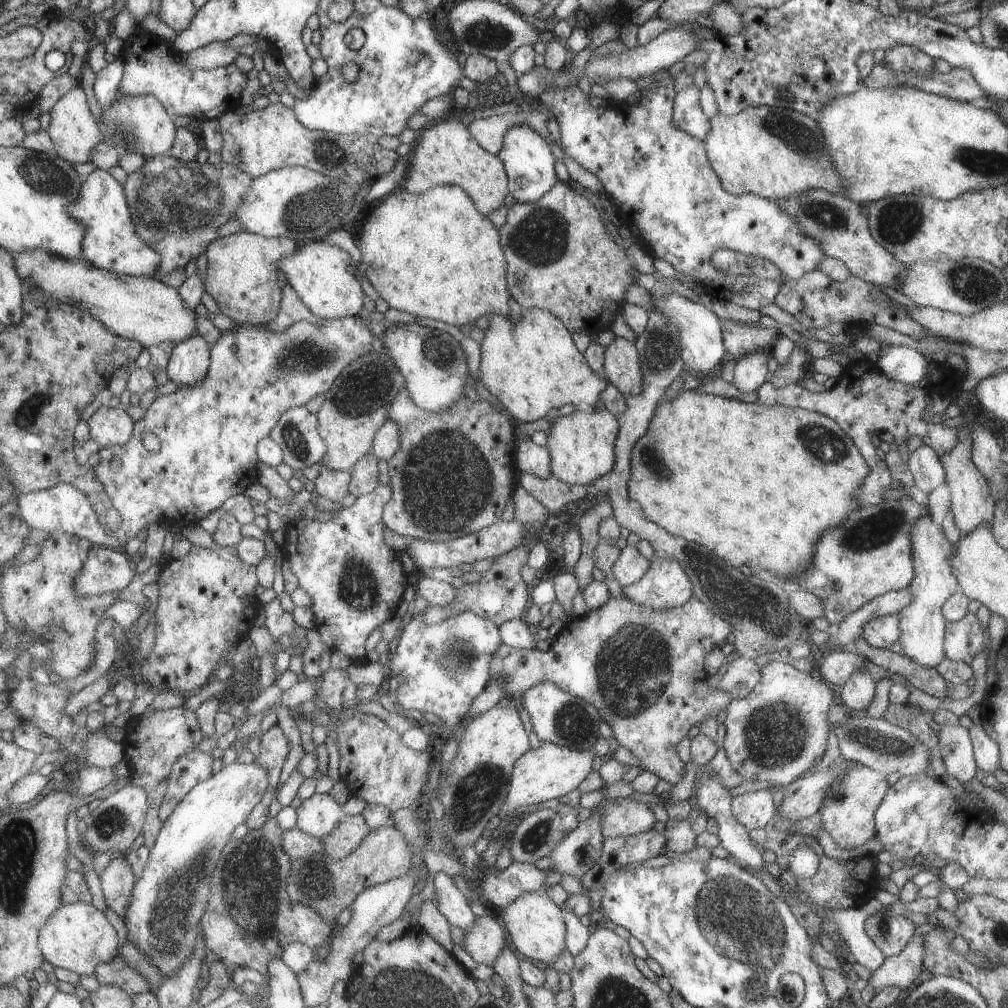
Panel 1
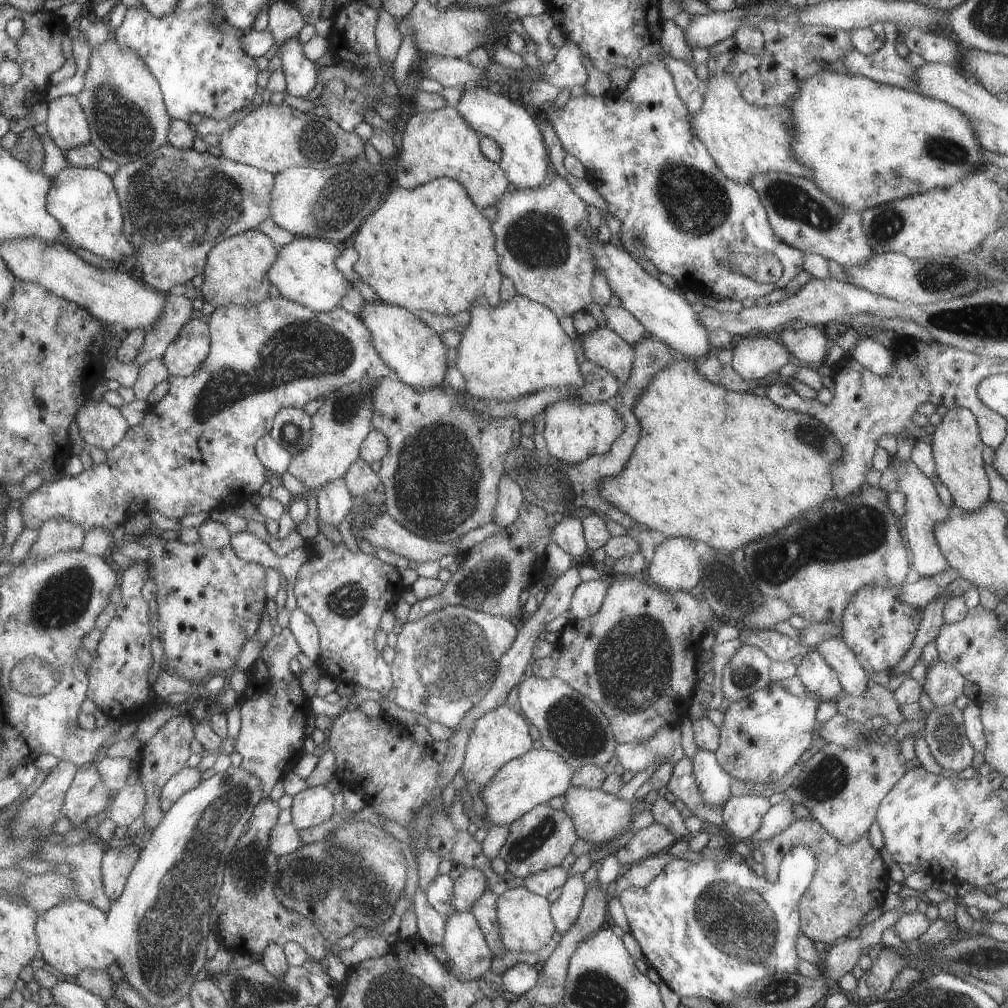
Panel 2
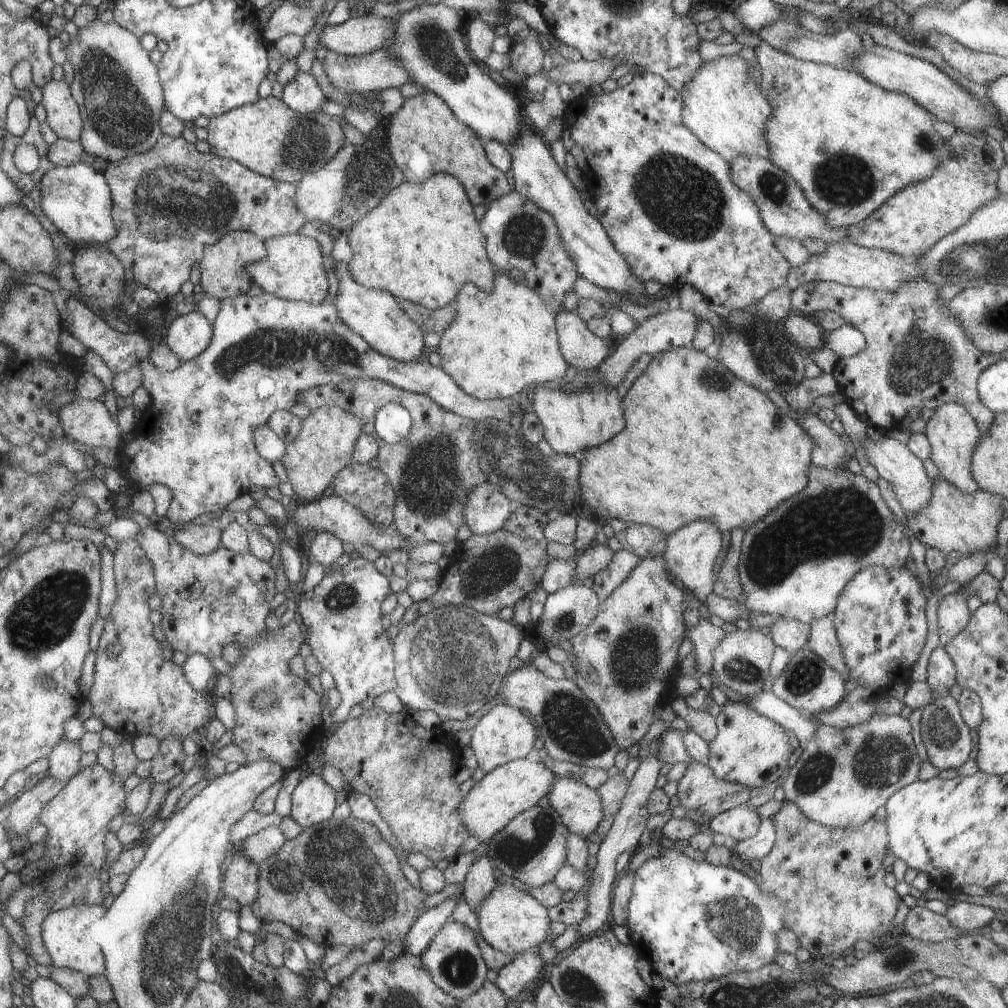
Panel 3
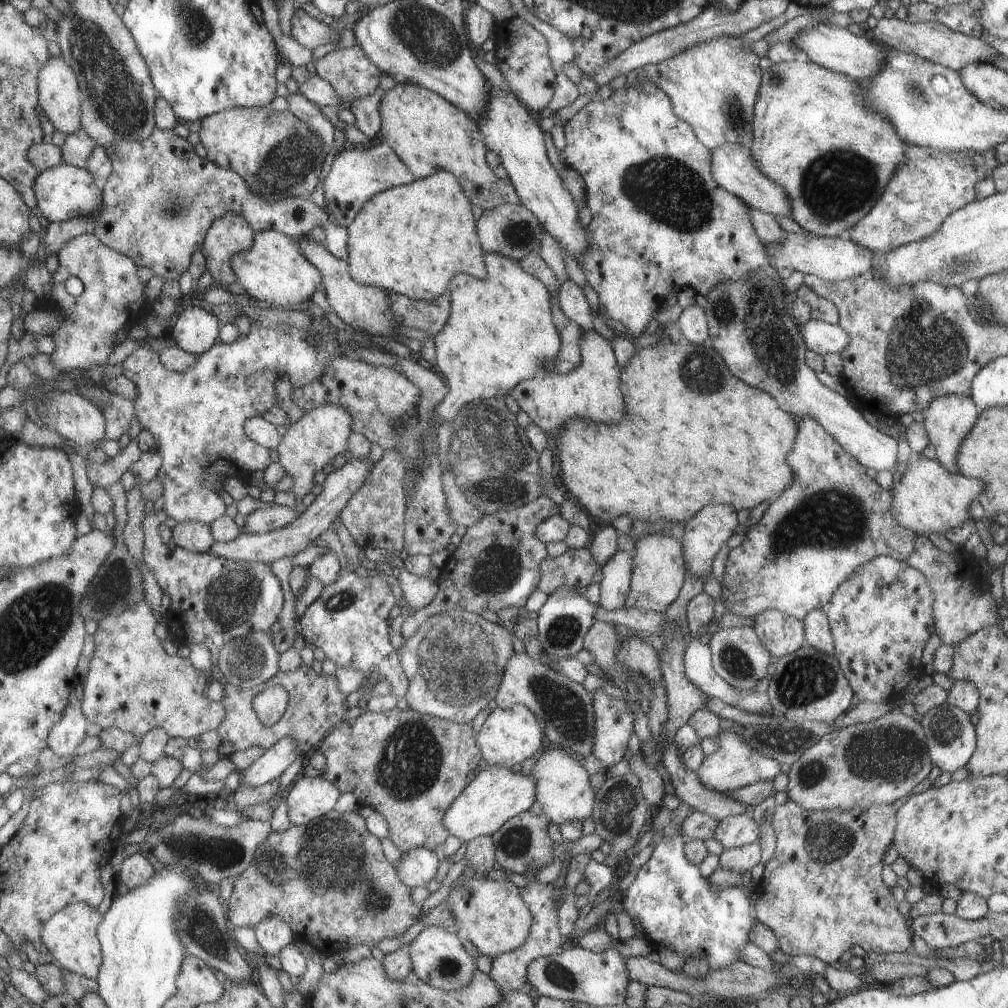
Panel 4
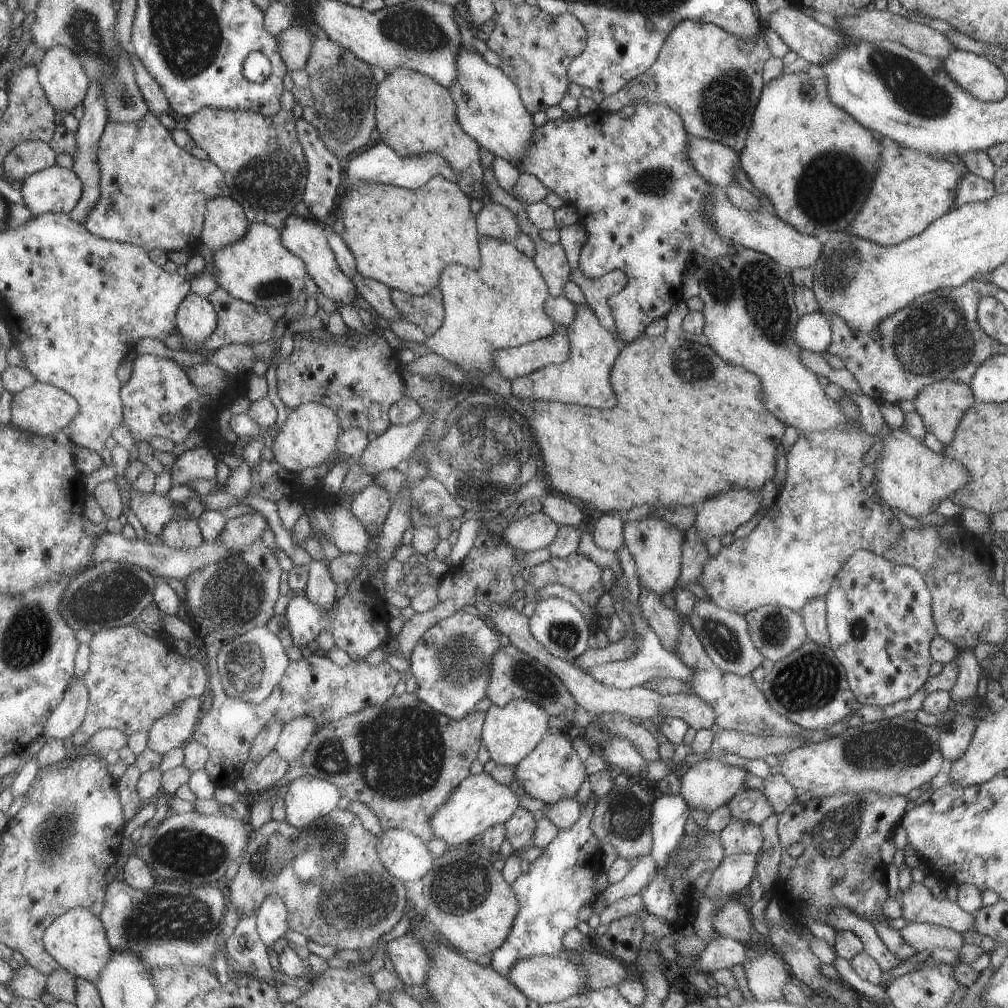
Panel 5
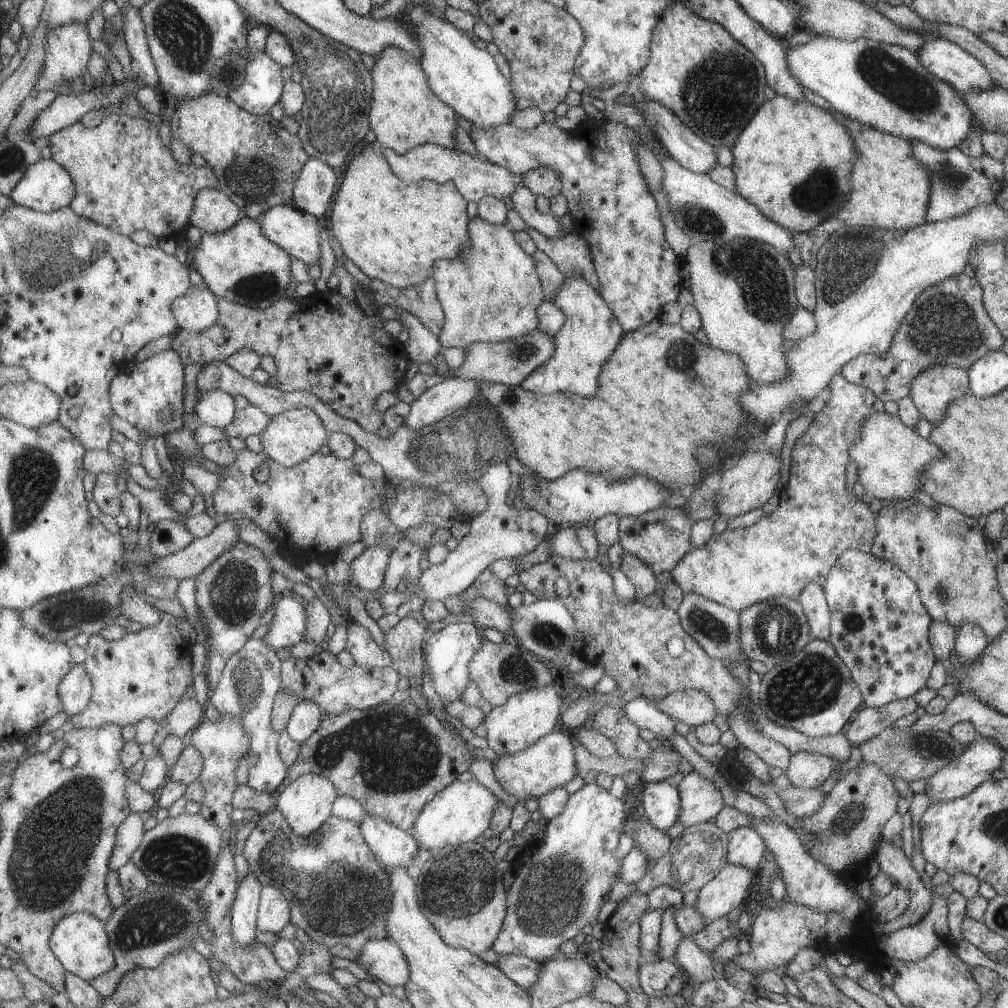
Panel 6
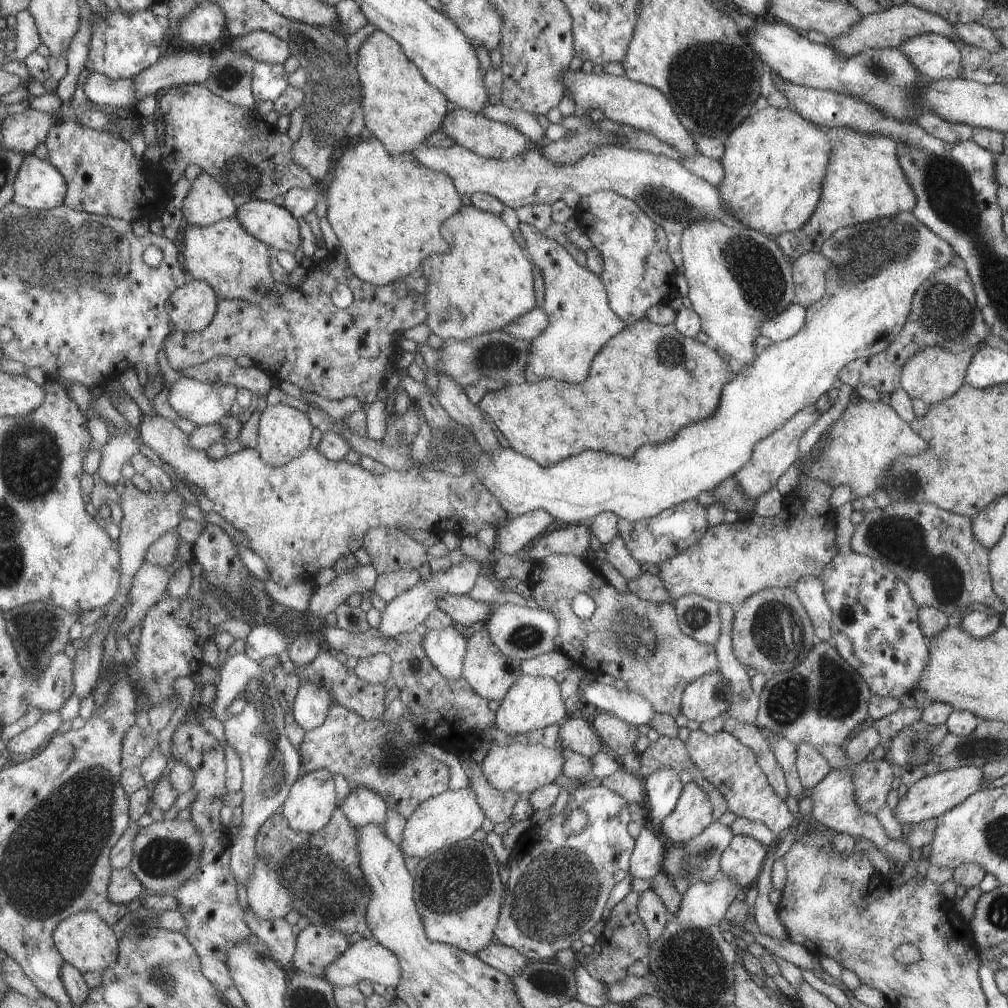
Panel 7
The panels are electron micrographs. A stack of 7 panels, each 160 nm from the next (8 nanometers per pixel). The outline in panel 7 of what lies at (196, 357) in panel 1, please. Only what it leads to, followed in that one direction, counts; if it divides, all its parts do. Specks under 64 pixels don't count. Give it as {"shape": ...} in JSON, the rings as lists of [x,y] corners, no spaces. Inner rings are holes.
{"shape":[[[191,280],[171,294],[167,307],[175,330],[196,332],[213,321],[218,298],[209,284]]]}

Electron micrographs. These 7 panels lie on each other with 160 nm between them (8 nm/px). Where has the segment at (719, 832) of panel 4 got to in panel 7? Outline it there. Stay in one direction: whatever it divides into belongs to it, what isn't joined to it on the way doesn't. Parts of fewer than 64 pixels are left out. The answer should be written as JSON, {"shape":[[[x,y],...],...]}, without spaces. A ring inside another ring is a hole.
{"shape":[[[735,834],[721,854],[719,874],[727,876],[737,886],[745,887],[751,884],[761,870],[761,862],[765,856],[763,846],[749,836]]]}

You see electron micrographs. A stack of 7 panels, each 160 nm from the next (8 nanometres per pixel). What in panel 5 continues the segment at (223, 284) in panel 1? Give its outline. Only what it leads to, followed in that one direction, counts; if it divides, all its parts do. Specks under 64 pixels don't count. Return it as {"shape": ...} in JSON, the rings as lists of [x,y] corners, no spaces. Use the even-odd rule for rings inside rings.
{"shape":[[[230,196],[213,197],[206,205],[200,240],[213,254],[223,245],[230,245],[245,236],[248,226],[249,222],[246,219],[245,211],[238,202],[235,202]]]}

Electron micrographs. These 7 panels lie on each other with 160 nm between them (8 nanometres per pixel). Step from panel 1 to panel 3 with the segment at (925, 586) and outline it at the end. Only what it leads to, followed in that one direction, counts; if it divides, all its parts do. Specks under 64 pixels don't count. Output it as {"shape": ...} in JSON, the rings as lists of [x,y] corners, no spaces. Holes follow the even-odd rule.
{"shape":[[[882,433],[877,440],[871,440],[865,435],[862,448],[869,464],[875,468],[878,476],[887,480],[892,486],[896,500],[905,516],[914,515],[919,512],[920,508],[928,505],[931,489],[933,489],[932,480],[927,477],[921,465],[922,459],[911,454],[902,438],[896,437],[894,434]]]}

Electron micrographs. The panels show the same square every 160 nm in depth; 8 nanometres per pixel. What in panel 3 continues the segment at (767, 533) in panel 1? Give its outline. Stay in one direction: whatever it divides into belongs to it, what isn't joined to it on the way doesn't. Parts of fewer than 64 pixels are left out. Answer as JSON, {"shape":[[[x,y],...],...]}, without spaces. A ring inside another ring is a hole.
{"shape":[[[685,346],[652,355],[650,363],[646,364],[643,372],[635,378],[621,401],[622,413],[625,415],[626,421],[623,434],[619,432],[609,441],[603,442],[602,445],[583,449],[577,455],[580,465],[576,481],[580,489],[581,500],[591,511],[596,512],[600,522],[617,518],[627,525],[649,525],[668,535],[688,522],[704,520],[714,522],[720,531],[728,530],[730,532],[732,528],[747,528],[749,524],[753,525],[753,522],[757,522],[767,512],[771,512],[773,506],[777,506],[781,500],[799,492],[807,482],[811,452],[817,443],[790,415],[783,414],[779,408],[775,407],[765,392],[752,387],[741,379],[732,377],[730,370],[719,359],[707,357],[703,351]]]}

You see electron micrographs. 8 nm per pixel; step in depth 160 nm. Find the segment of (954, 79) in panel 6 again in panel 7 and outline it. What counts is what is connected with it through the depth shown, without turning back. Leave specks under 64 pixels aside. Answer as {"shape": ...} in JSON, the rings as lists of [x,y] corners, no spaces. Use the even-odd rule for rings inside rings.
{"shape":[[[919,34],[903,40],[901,45],[903,54],[911,60],[920,74],[931,80],[943,80],[943,78],[959,78],[962,73],[962,52],[951,40],[939,34]]]}

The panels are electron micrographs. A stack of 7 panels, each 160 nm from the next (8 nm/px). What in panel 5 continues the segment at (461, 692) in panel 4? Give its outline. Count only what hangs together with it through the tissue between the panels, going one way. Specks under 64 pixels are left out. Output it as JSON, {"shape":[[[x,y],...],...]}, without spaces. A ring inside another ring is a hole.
{"shape":[[[457,611],[437,621],[422,634],[408,656],[408,672],[415,677],[417,698],[449,718],[465,716],[485,696],[497,646],[499,636],[479,617]]]}

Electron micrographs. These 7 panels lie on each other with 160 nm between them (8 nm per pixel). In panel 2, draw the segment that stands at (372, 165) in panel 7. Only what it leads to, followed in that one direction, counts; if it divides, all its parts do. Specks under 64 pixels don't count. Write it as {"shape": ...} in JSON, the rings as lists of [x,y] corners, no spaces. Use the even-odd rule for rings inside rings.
{"shape":[[[437,177],[413,189],[395,186],[383,198],[383,204],[375,209],[375,214],[366,218],[362,225],[351,242],[358,252],[352,270],[379,300],[406,308],[414,314],[425,311],[447,316],[467,311],[475,297],[482,298],[491,306],[498,304],[501,274],[494,249],[495,236],[489,230],[489,220],[479,214],[462,183],[449,177]]]}

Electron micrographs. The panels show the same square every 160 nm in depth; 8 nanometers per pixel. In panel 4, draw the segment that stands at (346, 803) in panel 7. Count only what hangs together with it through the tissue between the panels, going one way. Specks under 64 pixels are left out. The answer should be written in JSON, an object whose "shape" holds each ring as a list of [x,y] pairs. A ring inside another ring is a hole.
{"shape":[[[415,847],[403,853],[396,865],[398,878],[409,888],[425,887],[435,876],[439,860],[433,851],[425,847]]]}

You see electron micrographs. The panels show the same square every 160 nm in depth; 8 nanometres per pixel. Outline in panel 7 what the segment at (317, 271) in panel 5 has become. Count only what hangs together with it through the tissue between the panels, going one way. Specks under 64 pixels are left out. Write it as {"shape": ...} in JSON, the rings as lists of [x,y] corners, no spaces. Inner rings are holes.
{"shape":[[[251,200],[237,205],[234,216],[248,234],[266,243],[274,252],[295,252],[300,246],[299,226],[285,207],[271,202]]]}

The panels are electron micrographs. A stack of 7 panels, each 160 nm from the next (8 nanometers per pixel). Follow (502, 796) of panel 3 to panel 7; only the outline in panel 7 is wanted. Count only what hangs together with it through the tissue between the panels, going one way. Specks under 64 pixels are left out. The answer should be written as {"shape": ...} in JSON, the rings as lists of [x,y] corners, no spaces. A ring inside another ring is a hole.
{"shape":[[[463,788],[463,790],[445,790],[442,794],[429,798],[414,811],[405,822],[399,849],[408,857],[423,859],[431,853],[450,846],[455,842],[469,838],[478,830],[486,818],[485,812],[478,806],[477,792]]]}

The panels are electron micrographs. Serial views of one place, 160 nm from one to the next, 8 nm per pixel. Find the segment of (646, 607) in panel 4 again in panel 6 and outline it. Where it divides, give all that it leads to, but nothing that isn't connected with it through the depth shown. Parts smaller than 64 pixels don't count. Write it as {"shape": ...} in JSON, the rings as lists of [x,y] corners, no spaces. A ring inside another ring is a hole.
{"shape":[[[661,506],[638,517],[621,517],[618,520],[618,543],[623,552],[643,561],[654,575],[669,572],[691,549],[690,528],[694,522],[683,507]]]}

